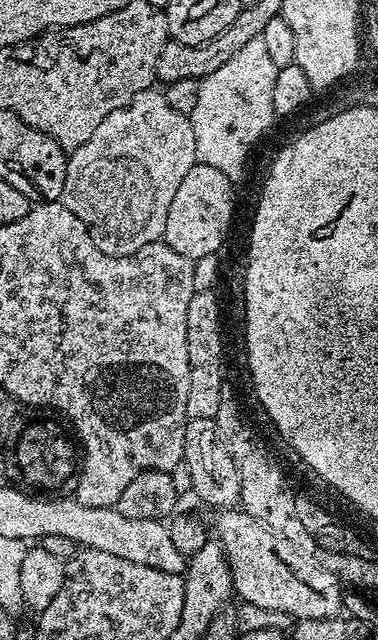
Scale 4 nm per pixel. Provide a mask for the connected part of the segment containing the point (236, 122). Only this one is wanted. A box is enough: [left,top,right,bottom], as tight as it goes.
[190,37,276,183]

